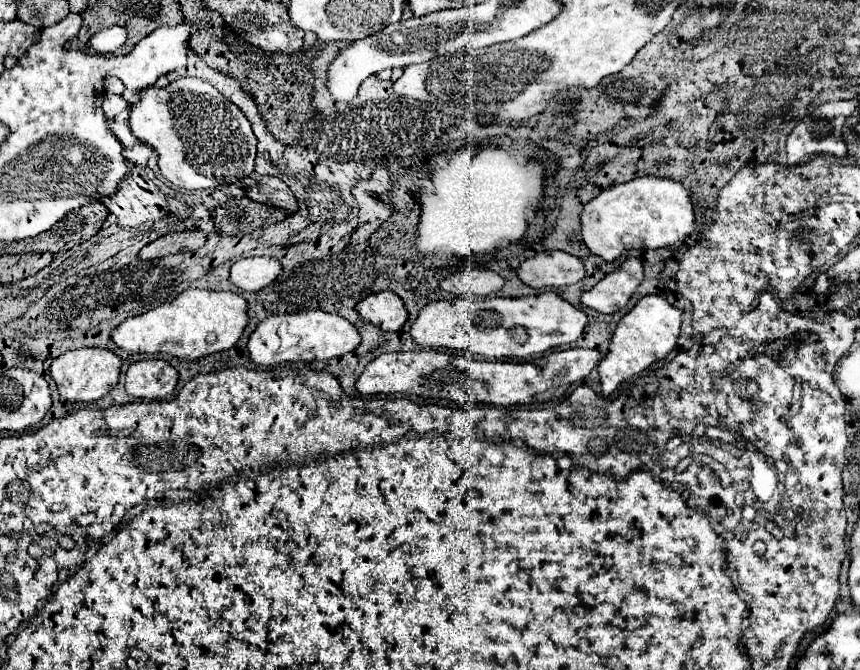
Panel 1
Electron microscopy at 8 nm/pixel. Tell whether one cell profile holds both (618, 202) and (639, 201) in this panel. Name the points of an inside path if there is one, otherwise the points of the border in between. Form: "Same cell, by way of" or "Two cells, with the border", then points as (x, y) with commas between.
Same cell, by way of (628, 204)

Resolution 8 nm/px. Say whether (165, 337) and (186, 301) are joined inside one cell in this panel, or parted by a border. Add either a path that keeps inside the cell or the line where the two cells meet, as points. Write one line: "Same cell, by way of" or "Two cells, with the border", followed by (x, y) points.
Same cell, by way of (176, 322)

